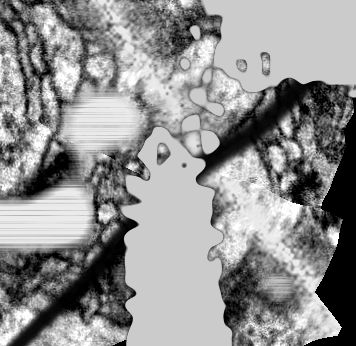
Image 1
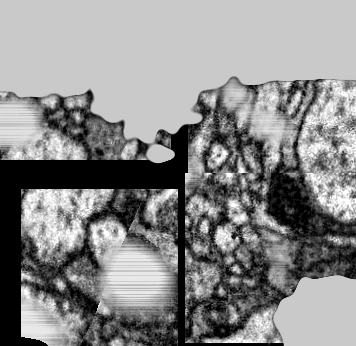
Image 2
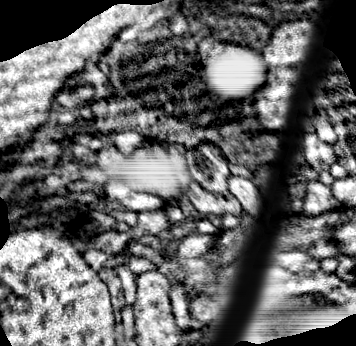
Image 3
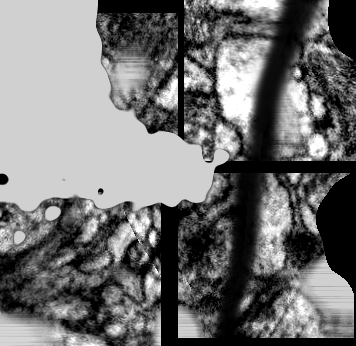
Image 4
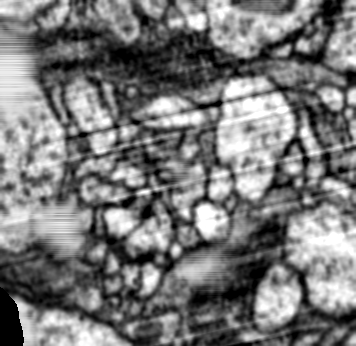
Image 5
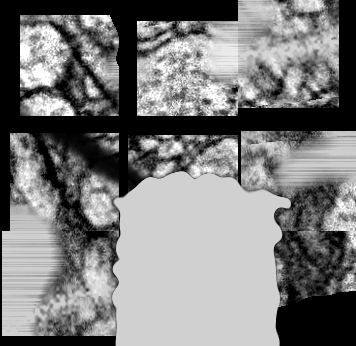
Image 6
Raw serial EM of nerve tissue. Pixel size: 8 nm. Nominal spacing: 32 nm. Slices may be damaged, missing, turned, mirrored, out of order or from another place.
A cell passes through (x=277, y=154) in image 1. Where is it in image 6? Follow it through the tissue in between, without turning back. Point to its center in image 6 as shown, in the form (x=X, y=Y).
(x=171, y=148)

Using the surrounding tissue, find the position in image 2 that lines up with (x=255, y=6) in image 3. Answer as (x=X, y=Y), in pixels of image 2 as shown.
(x=67, y=297)

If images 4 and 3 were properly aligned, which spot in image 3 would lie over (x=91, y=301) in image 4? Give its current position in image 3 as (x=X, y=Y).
(x=64, y=153)

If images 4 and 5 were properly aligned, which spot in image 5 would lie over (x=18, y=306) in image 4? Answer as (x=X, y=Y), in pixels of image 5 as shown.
(x=41, y=302)

